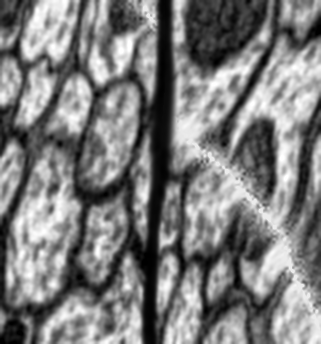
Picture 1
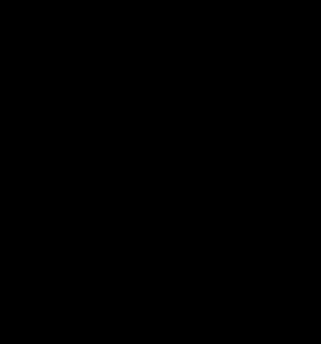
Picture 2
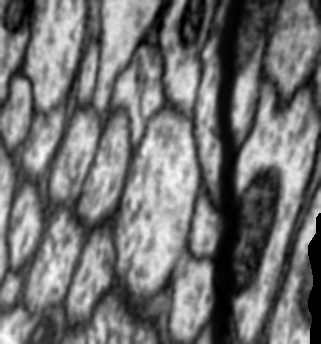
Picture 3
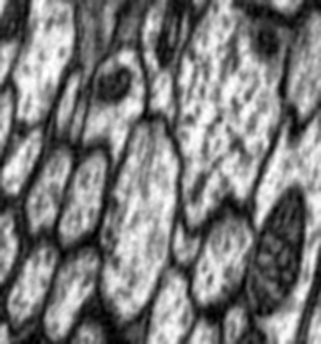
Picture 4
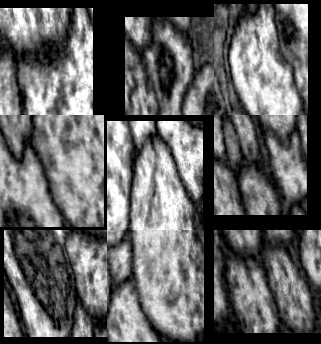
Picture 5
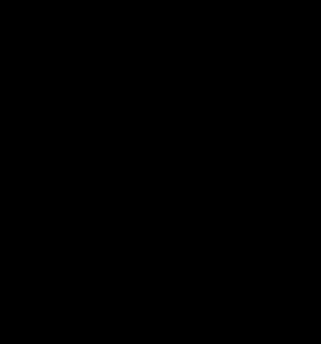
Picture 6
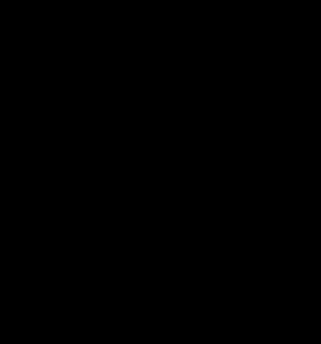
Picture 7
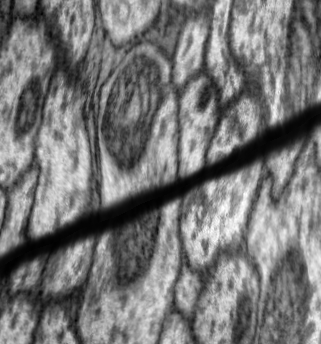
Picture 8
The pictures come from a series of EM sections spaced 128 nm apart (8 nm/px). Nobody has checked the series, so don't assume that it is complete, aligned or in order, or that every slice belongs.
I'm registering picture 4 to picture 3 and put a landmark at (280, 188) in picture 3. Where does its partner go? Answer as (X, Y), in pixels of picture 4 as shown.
(304, 187)

